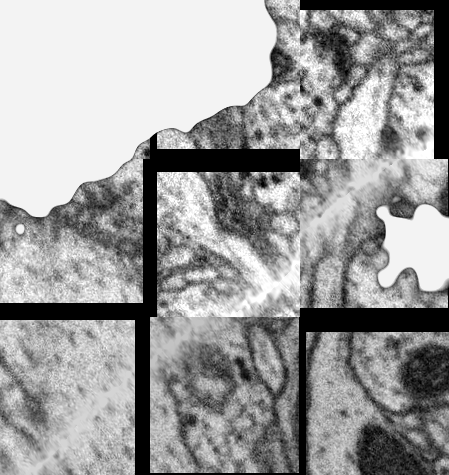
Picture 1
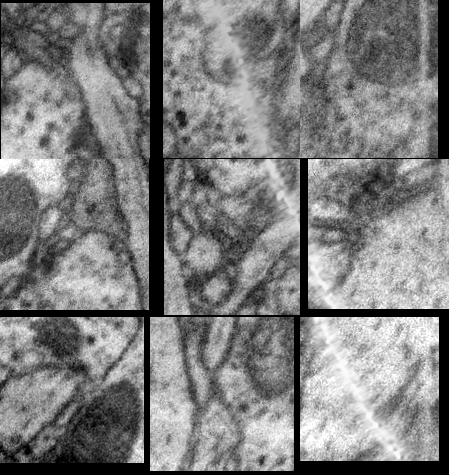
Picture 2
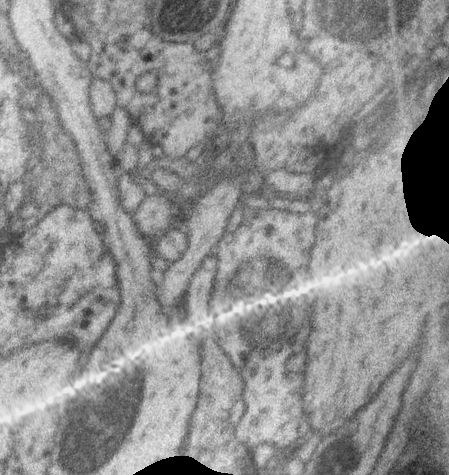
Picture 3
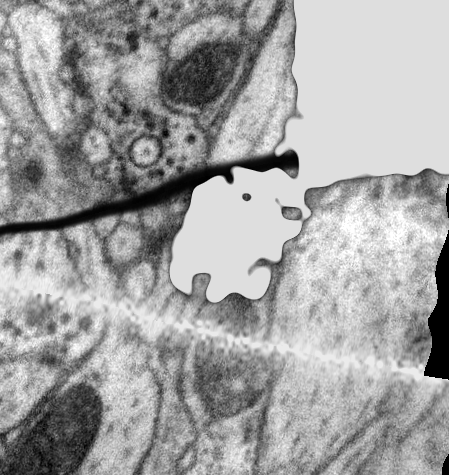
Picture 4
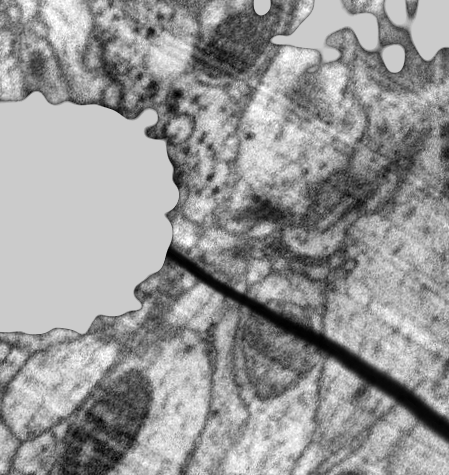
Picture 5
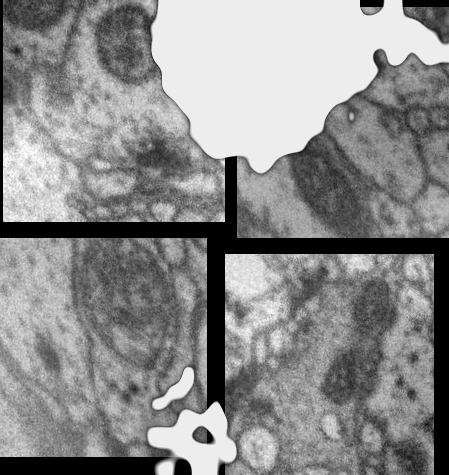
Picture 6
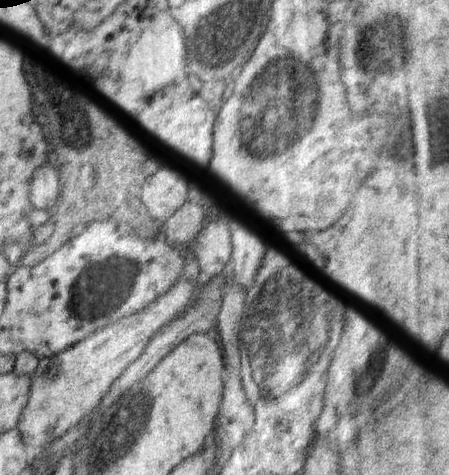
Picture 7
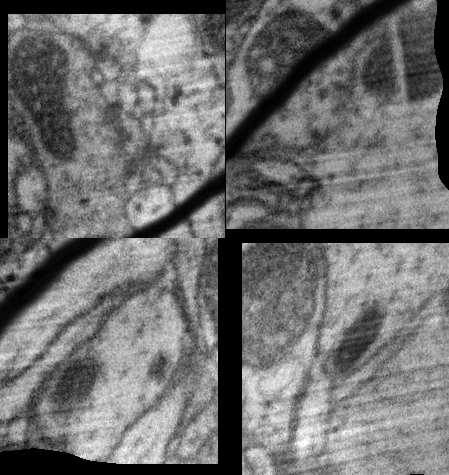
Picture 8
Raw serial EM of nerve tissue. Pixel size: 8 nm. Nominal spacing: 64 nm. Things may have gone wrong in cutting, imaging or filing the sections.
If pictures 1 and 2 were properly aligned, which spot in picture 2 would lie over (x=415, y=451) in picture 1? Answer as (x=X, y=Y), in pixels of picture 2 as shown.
(x=78, y=416)

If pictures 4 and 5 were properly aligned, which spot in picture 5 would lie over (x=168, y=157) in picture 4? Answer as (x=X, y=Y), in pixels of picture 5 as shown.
(x=203, y=132)

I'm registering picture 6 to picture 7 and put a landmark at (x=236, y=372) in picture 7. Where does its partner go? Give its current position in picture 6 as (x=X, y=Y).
(x=179, y=342)

